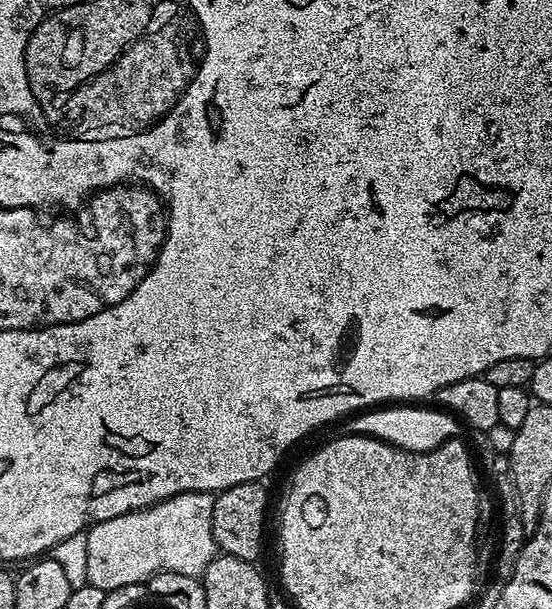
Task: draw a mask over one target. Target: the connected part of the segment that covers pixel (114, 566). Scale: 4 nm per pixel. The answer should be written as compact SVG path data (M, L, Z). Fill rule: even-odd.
M181 493L116 519L104 519L85 530L86 577L92 587L107 591L141 585L155 573L179 573L201 578L219 552L212 535L213 493Z

